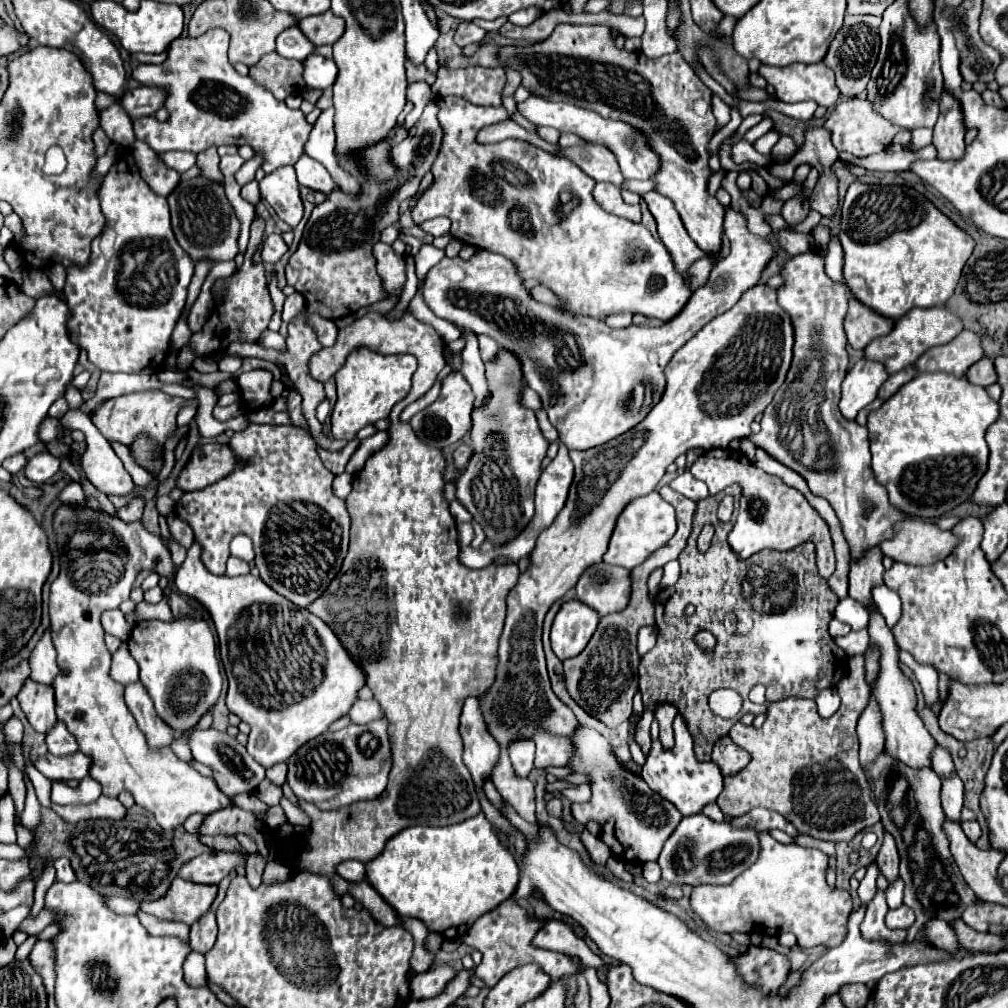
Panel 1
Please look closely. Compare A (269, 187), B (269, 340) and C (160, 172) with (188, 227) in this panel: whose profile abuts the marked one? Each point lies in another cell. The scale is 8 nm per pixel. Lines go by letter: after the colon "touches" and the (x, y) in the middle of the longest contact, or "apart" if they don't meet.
A: apart
B: apart
C: touches (173, 189)

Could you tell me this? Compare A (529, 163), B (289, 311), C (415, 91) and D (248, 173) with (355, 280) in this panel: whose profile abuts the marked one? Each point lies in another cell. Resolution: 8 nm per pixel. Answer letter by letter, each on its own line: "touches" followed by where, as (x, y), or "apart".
A: touches (441, 130)
B: touches (301, 296)
C: touches (420, 116)
D: apart

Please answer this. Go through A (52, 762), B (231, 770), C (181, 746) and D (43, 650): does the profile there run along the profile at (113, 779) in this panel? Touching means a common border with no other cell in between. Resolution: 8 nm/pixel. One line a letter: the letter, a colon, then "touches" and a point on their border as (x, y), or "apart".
A: touches (89, 758)
B: touches (219, 787)
C: touches (178, 756)
D: touches (56, 656)

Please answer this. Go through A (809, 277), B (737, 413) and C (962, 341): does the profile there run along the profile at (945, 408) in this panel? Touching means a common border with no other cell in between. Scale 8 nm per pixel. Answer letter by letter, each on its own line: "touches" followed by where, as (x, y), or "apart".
A: touches (877, 479)
B: apart
C: touches (943, 371)

